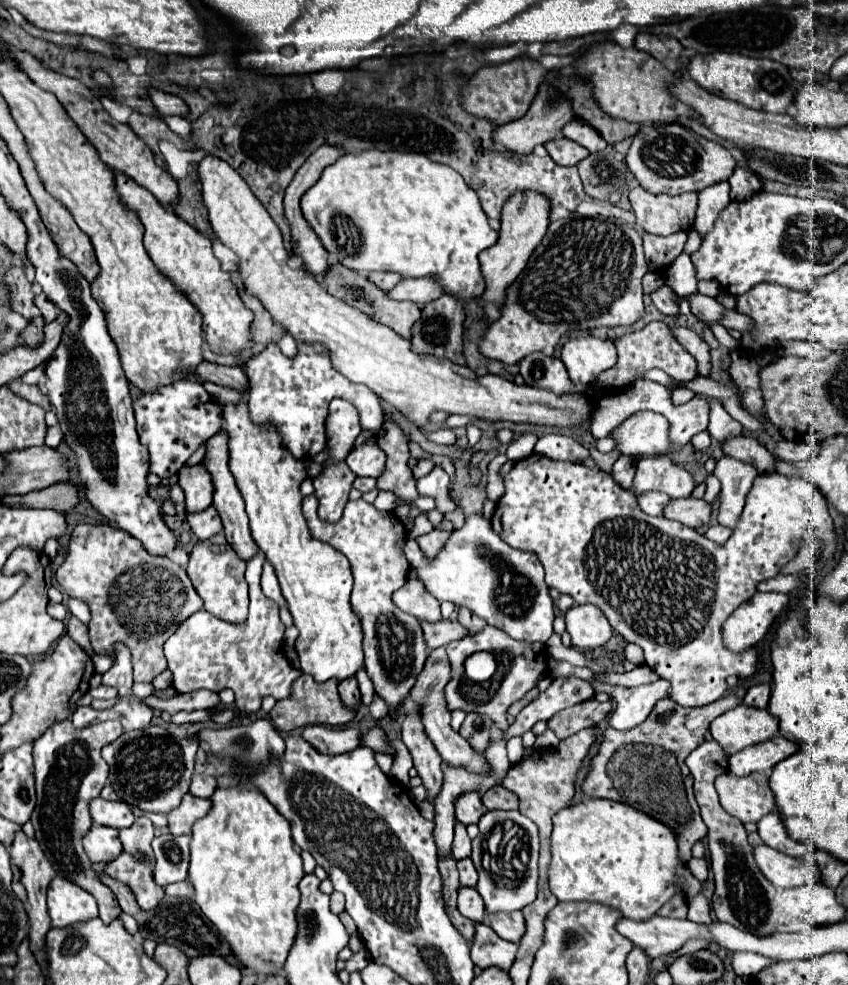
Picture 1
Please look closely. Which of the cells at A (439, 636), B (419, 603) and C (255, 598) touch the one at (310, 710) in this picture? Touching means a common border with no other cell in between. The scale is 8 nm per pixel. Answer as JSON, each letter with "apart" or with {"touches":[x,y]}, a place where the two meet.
{"A":"apart","B":"apart","C":{"touches":[292,689]}}

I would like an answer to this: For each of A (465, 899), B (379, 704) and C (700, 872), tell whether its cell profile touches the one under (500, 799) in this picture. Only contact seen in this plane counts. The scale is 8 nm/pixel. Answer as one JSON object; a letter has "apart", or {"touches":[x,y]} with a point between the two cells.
{"A":"apart","B":"apart","C":"apart"}

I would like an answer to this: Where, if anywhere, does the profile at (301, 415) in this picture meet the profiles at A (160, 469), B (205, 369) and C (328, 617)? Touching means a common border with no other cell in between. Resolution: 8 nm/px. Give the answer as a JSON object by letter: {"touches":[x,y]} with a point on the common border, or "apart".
{"A":"apart","B":{"touches":[247,377]},"C":{"touches":[274,430]}}

